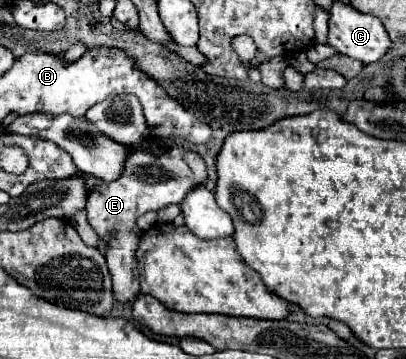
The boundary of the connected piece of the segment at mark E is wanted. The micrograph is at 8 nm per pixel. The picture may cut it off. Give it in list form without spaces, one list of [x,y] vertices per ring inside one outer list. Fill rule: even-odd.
[[[171,147],[167,153],[155,157],[145,151],[131,151],[123,163],[123,173],[115,181],[101,181],[89,195],[87,221],[95,233],[109,245],[107,265],[113,275],[113,291],[119,301],[133,301],[139,293],[139,267],[137,267],[137,245],[141,229],[137,227],[137,217],[147,211],[159,211],[165,205],[181,203],[189,187],[203,183],[207,179],[205,163],[193,151],[183,147]]]

